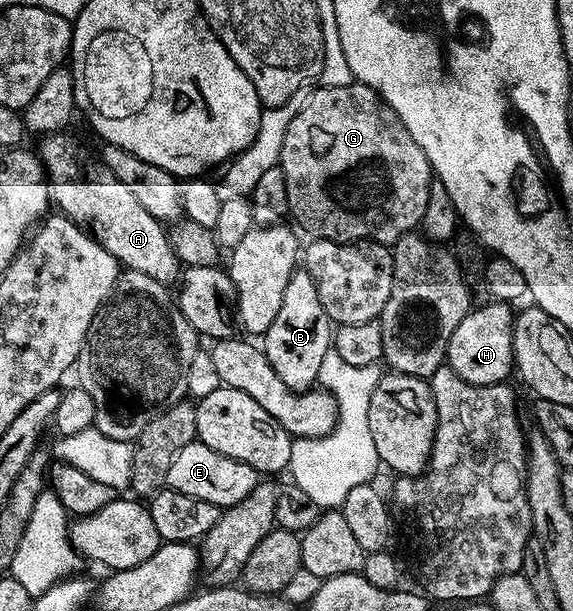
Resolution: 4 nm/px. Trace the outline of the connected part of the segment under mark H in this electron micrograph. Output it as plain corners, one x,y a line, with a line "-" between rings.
491,300
488,303
488,306
476,305
467,313
465,320
461,320
461,324
457,324
453,336
449,336
449,346
447,348
446,365
451,366
453,372
457,372
457,376
461,376
461,380
478,386
497,386
506,383
510,374
512,377
515,364
515,353
511,345
513,344
513,332
515,331
516,311
505,302

